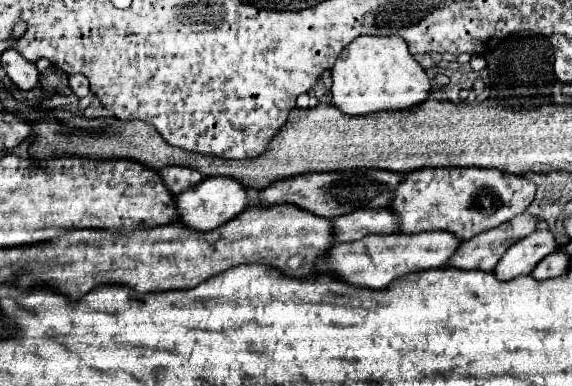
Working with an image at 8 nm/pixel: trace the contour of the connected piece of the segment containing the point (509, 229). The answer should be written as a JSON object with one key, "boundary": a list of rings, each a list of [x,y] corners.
{"boundary":[[[521,213],[499,225],[497,229],[489,229],[489,233],[479,233],[477,237],[459,243],[457,251],[449,259],[449,267],[455,269],[479,269],[479,271],[493,271],[501,255],[519,239],[533,233],[537,219],[533,215]]]}

